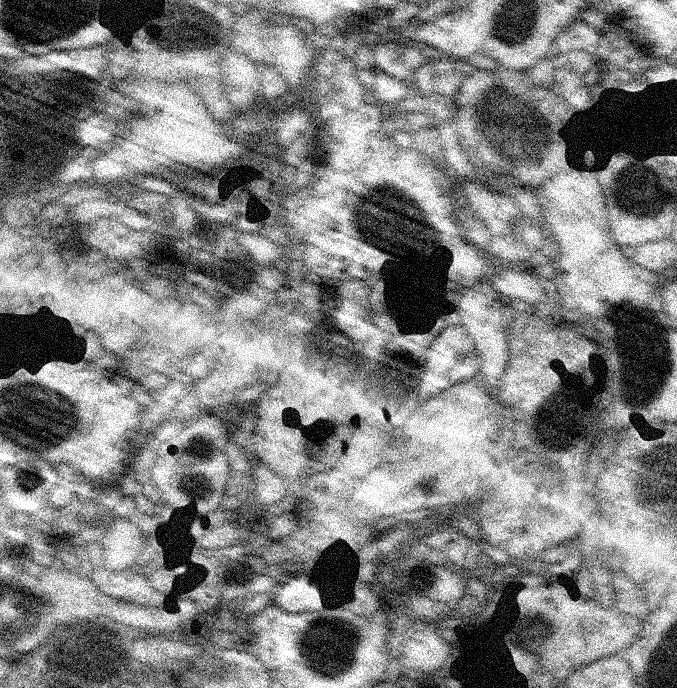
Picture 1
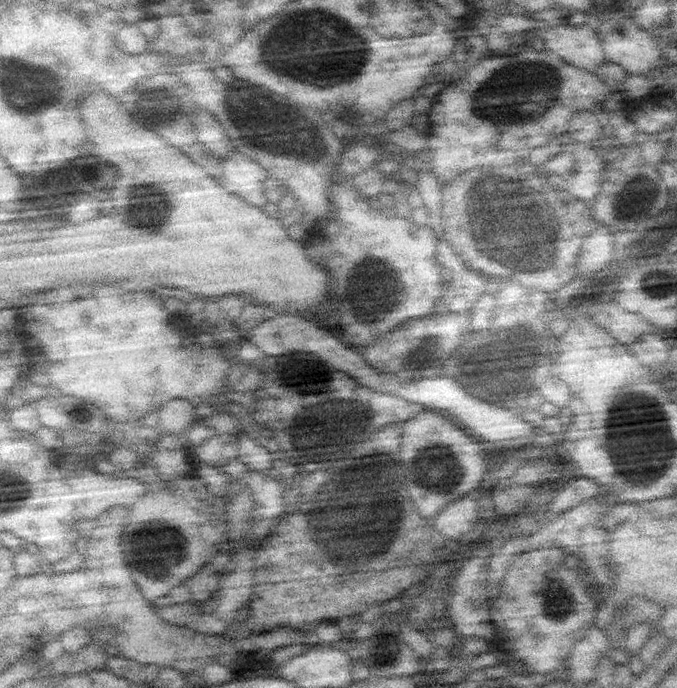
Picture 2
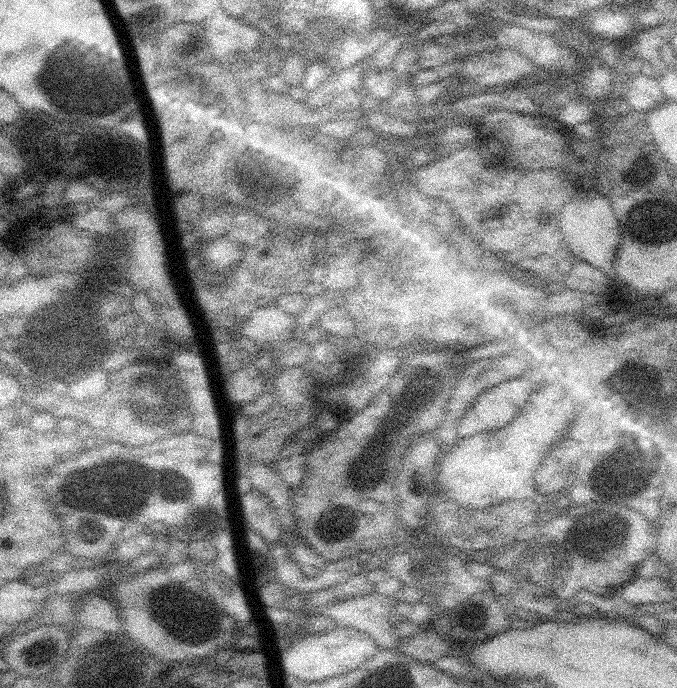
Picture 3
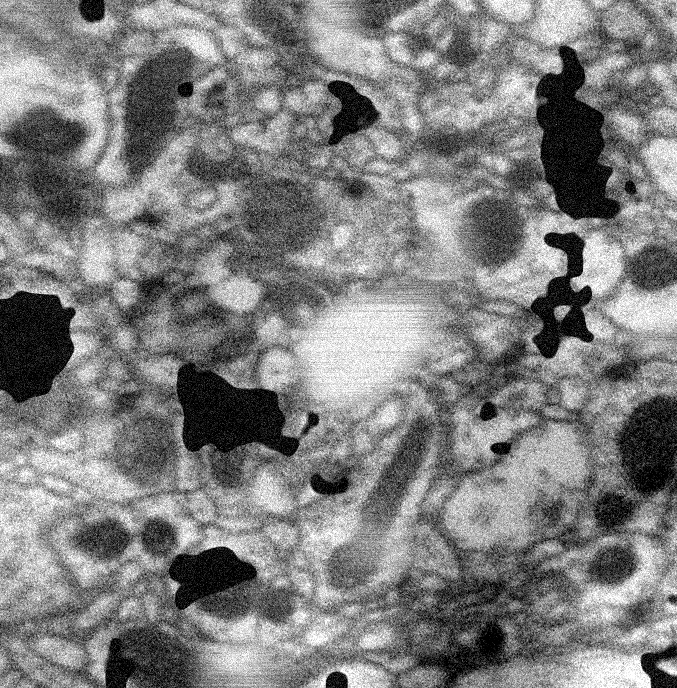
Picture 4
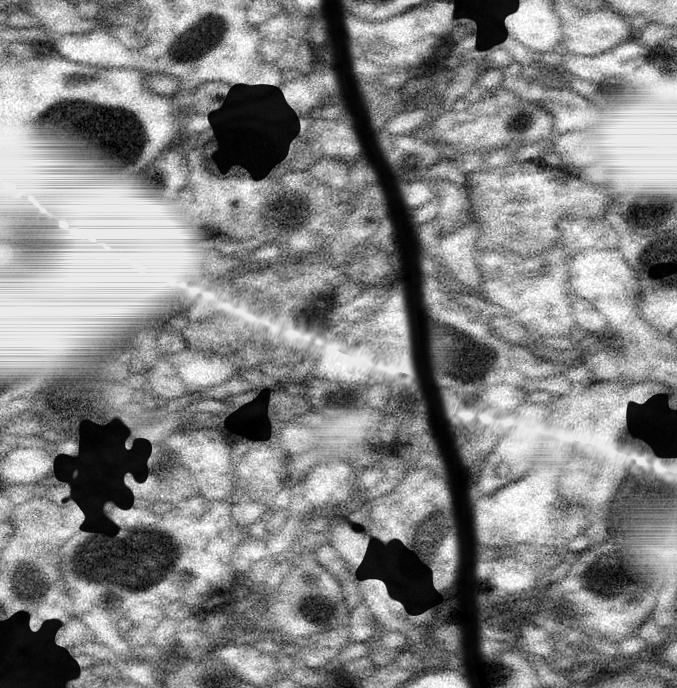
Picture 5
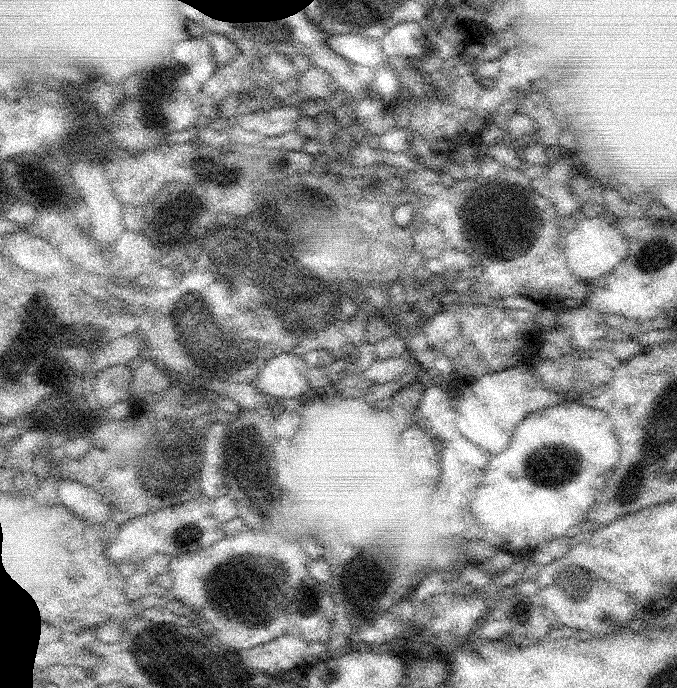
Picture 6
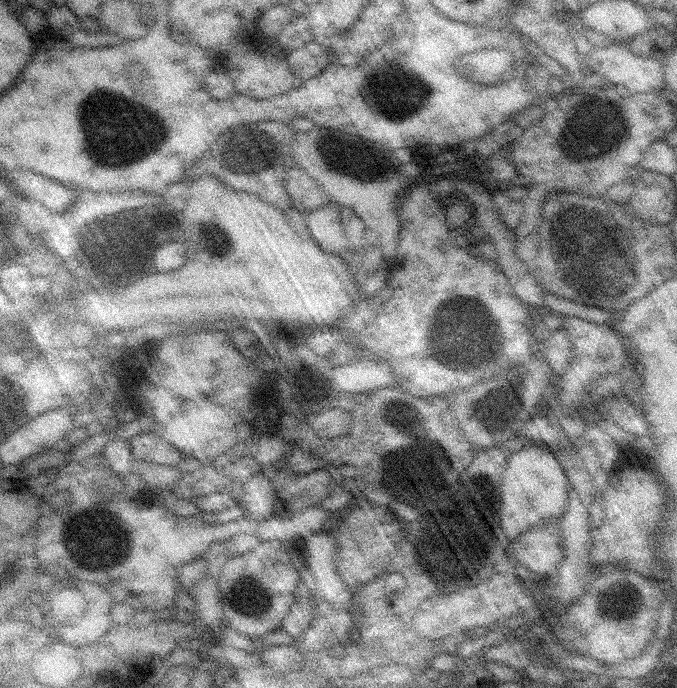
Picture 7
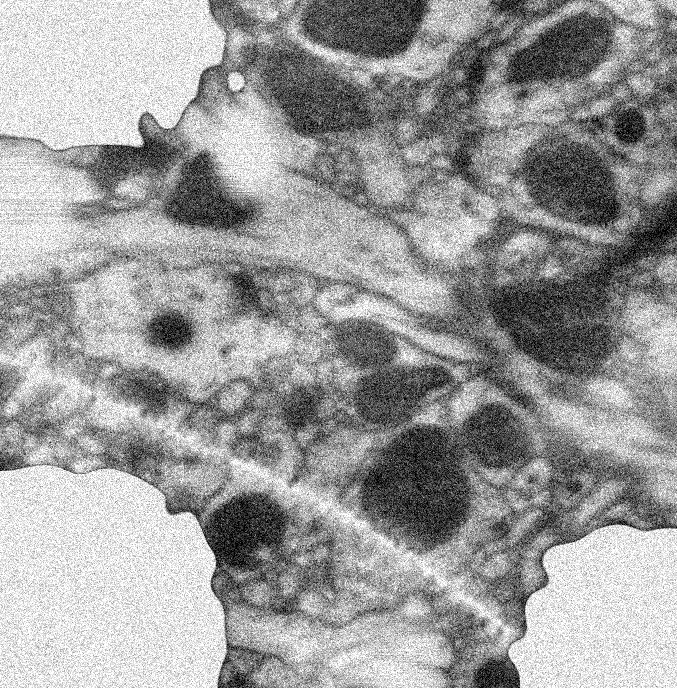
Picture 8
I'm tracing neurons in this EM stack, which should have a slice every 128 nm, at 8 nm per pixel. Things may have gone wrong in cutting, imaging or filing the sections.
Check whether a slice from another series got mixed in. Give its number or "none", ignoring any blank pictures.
none

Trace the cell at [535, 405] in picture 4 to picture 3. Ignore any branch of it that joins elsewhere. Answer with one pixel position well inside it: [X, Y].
[478, 377]

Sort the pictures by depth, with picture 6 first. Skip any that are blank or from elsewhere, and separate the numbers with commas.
6, 4, 3, 5, 1, 7, 2, 8

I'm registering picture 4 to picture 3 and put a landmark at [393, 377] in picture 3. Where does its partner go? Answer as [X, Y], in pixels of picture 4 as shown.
[407, 414]

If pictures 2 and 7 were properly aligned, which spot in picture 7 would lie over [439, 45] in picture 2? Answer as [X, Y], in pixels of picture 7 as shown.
[523, 82]

